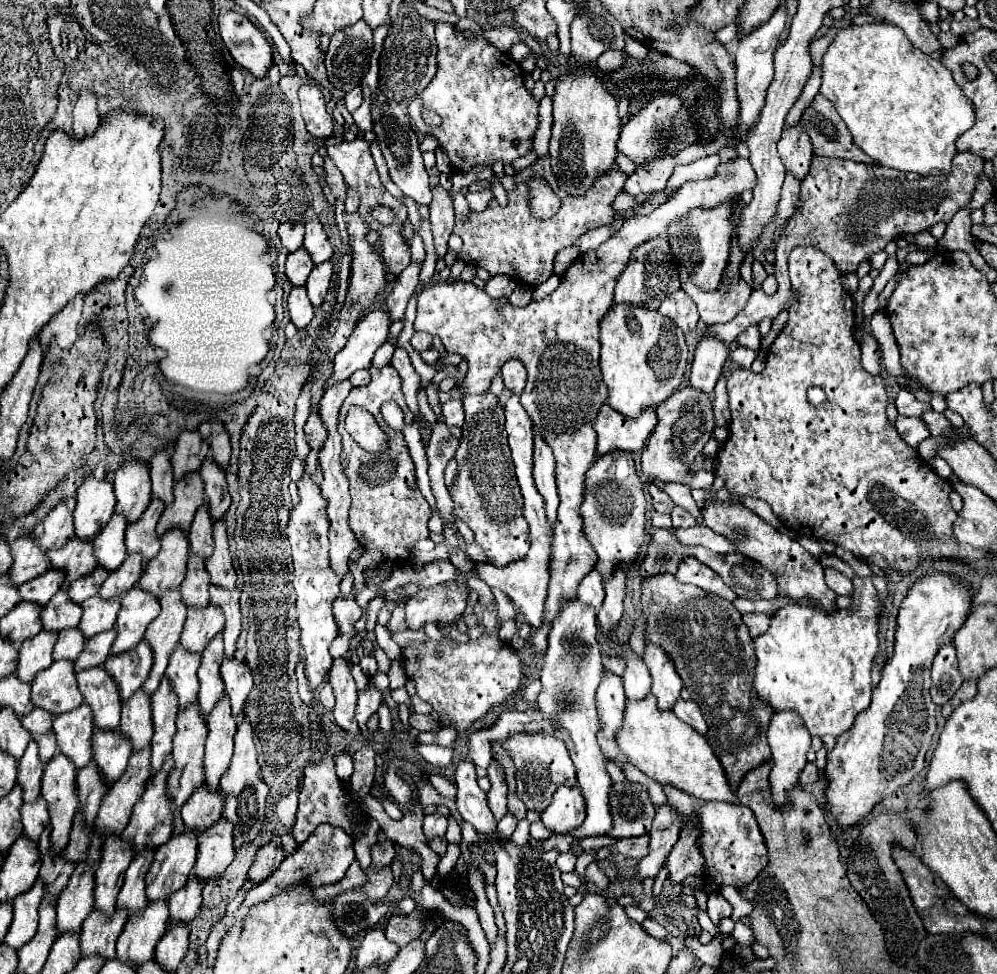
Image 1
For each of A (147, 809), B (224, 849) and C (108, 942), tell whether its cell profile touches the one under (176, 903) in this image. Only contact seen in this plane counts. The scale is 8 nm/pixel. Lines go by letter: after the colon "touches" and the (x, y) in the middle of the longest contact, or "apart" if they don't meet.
A: apart
B: touches (197, 880)
C: apart

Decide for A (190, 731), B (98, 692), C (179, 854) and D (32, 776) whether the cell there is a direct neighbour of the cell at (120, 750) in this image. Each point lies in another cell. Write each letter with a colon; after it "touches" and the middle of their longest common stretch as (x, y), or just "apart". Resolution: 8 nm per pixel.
A: apart
B: touches (106, 729)
C: apart
D: apart

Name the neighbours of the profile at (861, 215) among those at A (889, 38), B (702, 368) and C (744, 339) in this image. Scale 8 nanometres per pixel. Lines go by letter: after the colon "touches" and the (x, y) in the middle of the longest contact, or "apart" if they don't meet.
A: touches (902, 170)
B: touches (716, 338)
C: touches (745, 330)

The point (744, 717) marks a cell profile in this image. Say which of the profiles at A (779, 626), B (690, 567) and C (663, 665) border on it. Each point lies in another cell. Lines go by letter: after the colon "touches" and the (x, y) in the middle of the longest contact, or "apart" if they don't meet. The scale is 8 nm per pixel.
A: touches (755, 676)
B: touches (703, 590)
C: touches (670, 658)

